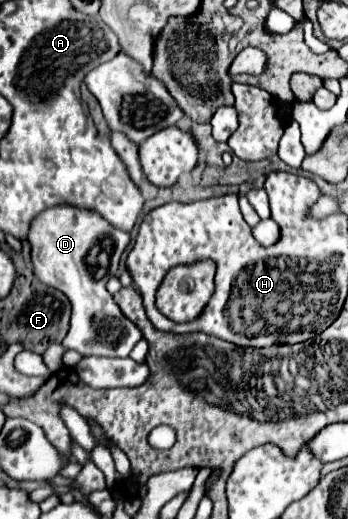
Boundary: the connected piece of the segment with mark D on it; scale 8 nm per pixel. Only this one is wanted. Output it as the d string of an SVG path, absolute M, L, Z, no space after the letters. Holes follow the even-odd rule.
M56 204L40 212L30 222L28 240L32 244L36 278L48 286L54 286L56 290L62 290L72 304L70 330L62 344L68 350L80 352L82 356L126 358L142 338L142 332L120 312L106 290L106 282L116 274L118 260L130 242L130 234L114 228L106 218L100 218L96 210L76 208L72 204ZM92 250L98 250L94 258L90 256Z

